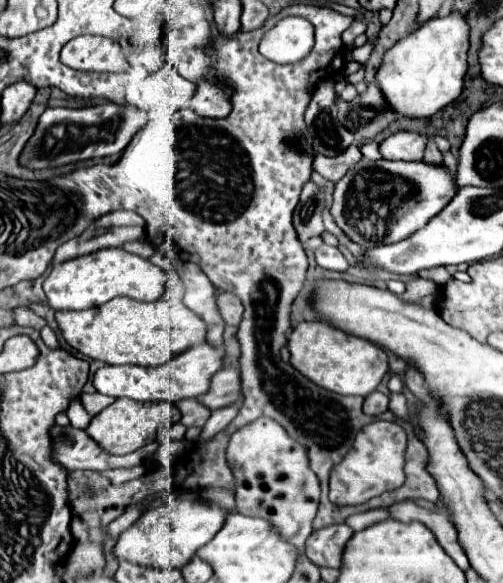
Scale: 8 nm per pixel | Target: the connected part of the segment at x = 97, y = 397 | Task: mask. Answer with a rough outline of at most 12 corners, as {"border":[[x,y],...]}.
{"border":[[100,392],[82,394],[82,404],[90,416],[96,416],[114,398]]}

